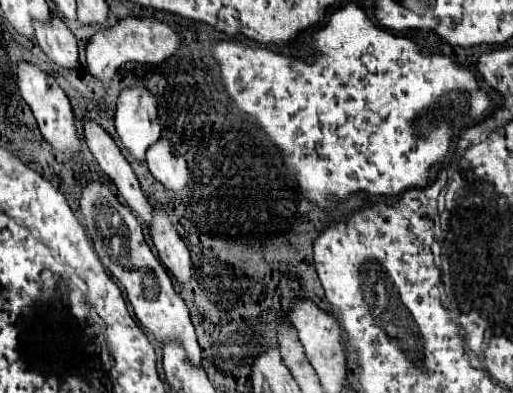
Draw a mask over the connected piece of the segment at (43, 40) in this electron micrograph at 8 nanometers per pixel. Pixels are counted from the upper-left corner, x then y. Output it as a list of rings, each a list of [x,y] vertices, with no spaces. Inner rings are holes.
[[[52,16],[50,22],[34,22],[36,30],[36,42],[46,52],[50,60],[54,60],[60,66],[74,68],[78,62],[78,46],[76,36],[68,30],[62,18]]]

